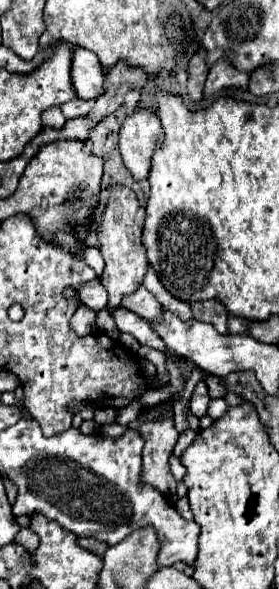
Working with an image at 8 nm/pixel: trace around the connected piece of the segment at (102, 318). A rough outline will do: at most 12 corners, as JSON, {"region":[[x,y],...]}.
{"region":[[107,309],[97,313],[96,325],[111,336],[118,332]]}

